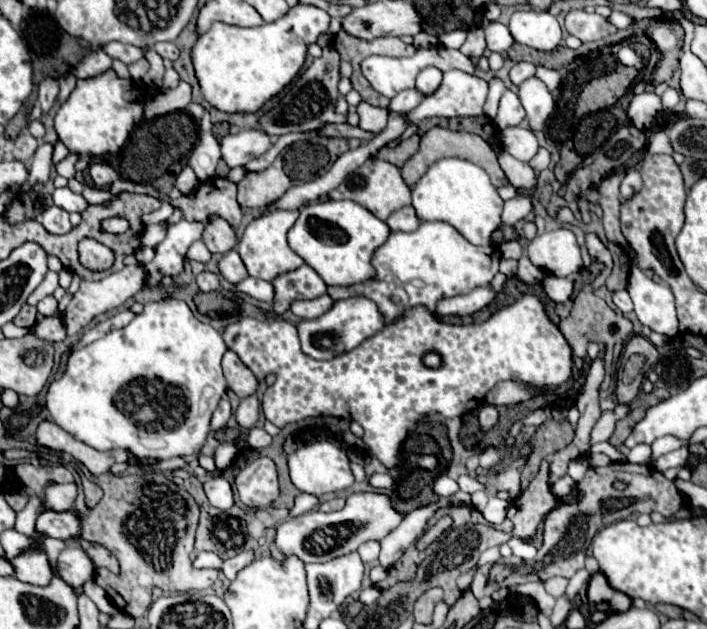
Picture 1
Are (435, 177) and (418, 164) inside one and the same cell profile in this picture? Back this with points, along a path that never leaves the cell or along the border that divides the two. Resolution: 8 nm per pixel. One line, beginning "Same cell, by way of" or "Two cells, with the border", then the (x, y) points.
Two cells, with the border (411, 187), (428, 171), (432, 164), (435, 164), (442, 158), (449, 157), (462, 158), (462, 160), (469, 160), (477, 164), (490, 175), (490, 178)

